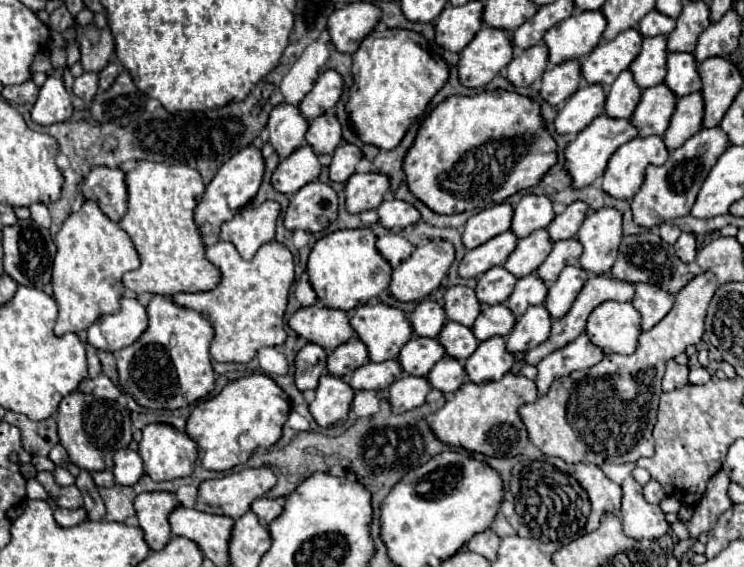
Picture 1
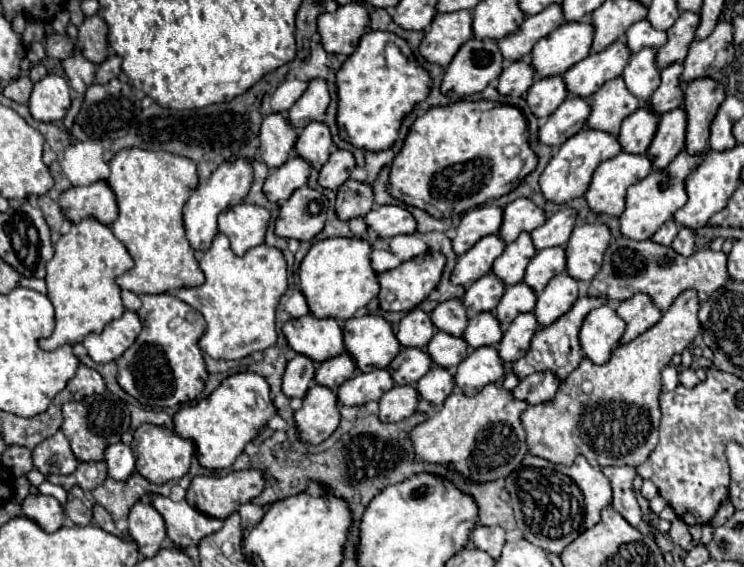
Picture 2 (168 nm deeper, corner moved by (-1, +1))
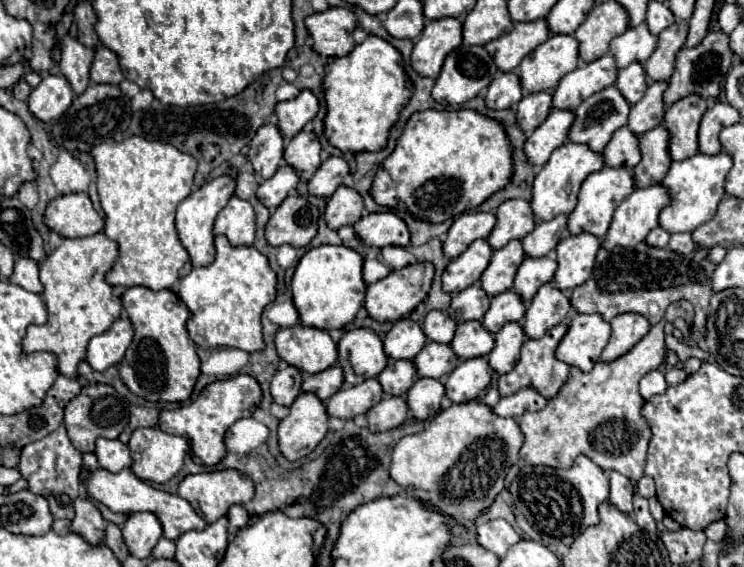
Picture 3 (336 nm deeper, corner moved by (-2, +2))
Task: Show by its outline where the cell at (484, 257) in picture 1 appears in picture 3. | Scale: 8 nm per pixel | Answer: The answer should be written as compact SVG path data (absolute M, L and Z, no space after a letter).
M476 239L462 255L450 261L448 269L444 271L442 285L446 293L458 293L472 283L480 281L480 275L488 267L494 249L486 239Z

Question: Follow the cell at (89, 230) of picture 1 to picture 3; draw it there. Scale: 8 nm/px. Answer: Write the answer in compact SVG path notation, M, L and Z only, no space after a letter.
M104 231L90 237L62 239L60 247L52 251L40 265L40 281L44 285L44 301L48 307L48 321L44 325L30 325L24 337L24 351L52 351L58 355L58 371L74 375L78 363L84 359L86 345L94 335L104 333L122 313L122 301L106 283L106 273L118 261L118 243L108 239Z

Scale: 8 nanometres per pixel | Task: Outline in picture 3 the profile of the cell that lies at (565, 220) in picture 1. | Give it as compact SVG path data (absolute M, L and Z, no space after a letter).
M558 215L550 221L542 221L534 227L532 233L528 233L522 239L524 251L528 257L544 257L548 253L552 253L558 245L558 241L564 237L568 225L568 217L566 215Z

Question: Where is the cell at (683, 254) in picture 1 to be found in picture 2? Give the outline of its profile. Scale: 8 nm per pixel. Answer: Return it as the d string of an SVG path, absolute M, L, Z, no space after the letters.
M681 228L679 234L675 236L671 248L673 248L677 254L691 256L691 254L693 254L693 248L695 248L695 232L689 230L689 228Z

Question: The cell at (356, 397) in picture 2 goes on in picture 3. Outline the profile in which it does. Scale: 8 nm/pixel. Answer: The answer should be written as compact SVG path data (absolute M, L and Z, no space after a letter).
M370 377L358 385L344 385L344 389L328 399L326 411L330 417L352 419L360 413L368 413L368 409L372 409L372 405L376 405L382 397L382 385L376 377Z

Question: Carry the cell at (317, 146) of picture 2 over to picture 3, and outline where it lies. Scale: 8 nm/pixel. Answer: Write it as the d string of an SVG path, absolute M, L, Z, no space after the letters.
M300 131L284 149L284 159L296 171L316 171L322 165L320 139L314 131Z

